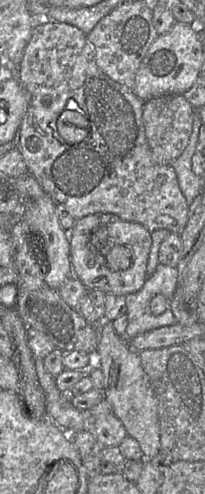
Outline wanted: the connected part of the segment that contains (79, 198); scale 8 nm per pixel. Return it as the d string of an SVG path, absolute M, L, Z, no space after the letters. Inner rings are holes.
M57 21L37 25L32 31L31 38L25 47L23 58L19 65L19 82L27 93L29 100L28 108L19 127L19 152L27 166L28 173L38 181L46 195L50 196L57 204L64 205L75 220L96 213L112 213L124 221L140 223L147 228L149 232L157 229L167 229L171 233L181 234L188 222L189 205L180 190L173 166L170 164L160 164L152 156L142 119L144 101L139 99L134 90L112 80L102 72L95 62L94 50L88 42L86 35L81 30L75 26ZM69 99L74 100L76 106L81 109L81 113L89 122L88 136L77 144L66 143L59 136L57 129L52 129L50 126L50 121L58 119L60 114L65 110Z

